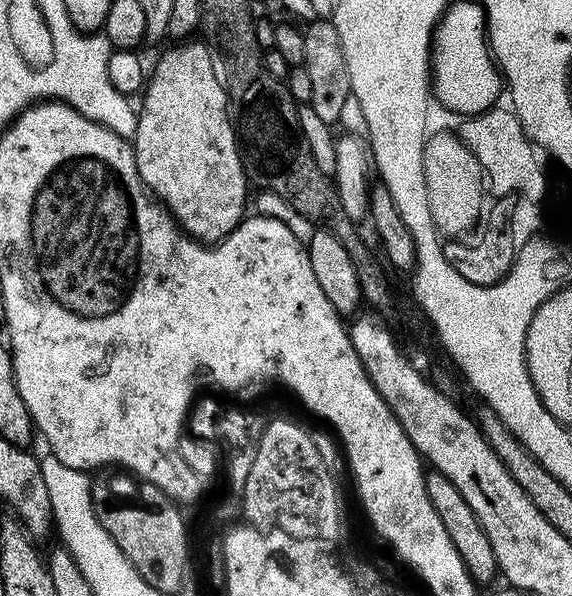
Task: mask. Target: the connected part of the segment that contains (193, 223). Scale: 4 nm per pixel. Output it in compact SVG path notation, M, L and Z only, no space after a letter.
M178 44L170 48L152 68L152 75L141 97L142 108L137 109L138 125L132 147L140 178L178 221L187 236L209 246L217 244L244 219L246 208L246 171L242 169L242 153L238 151L238 137L234 135L228 97L223 81L214 73L214 60L202 44Z

